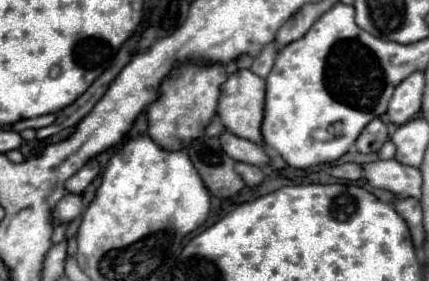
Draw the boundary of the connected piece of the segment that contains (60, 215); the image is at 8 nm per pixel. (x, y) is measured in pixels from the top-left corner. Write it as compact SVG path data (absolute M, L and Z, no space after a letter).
M66 192L62 196L62 200L50 212L52 214L52 224L54 226L58 226L58 224L70 224L72 220L76 220L82 214L82 208L84 208L82 196L80 194L68 194Z

